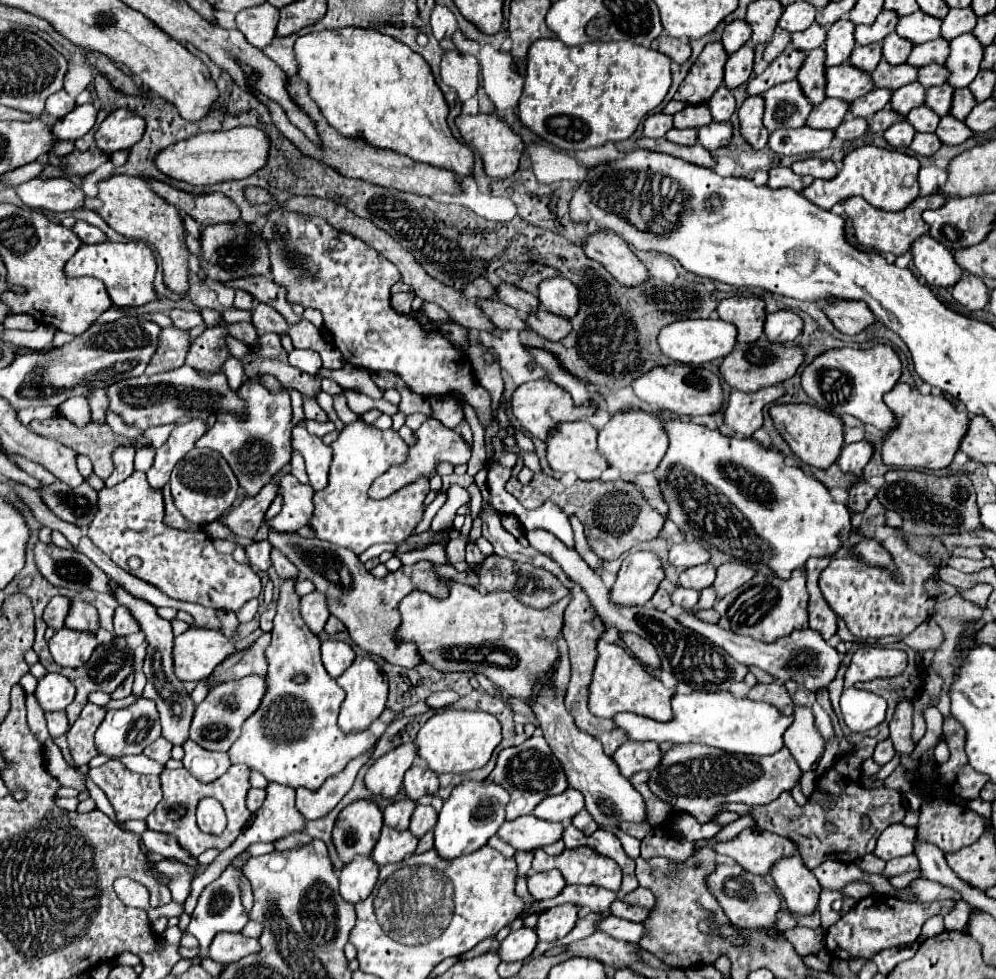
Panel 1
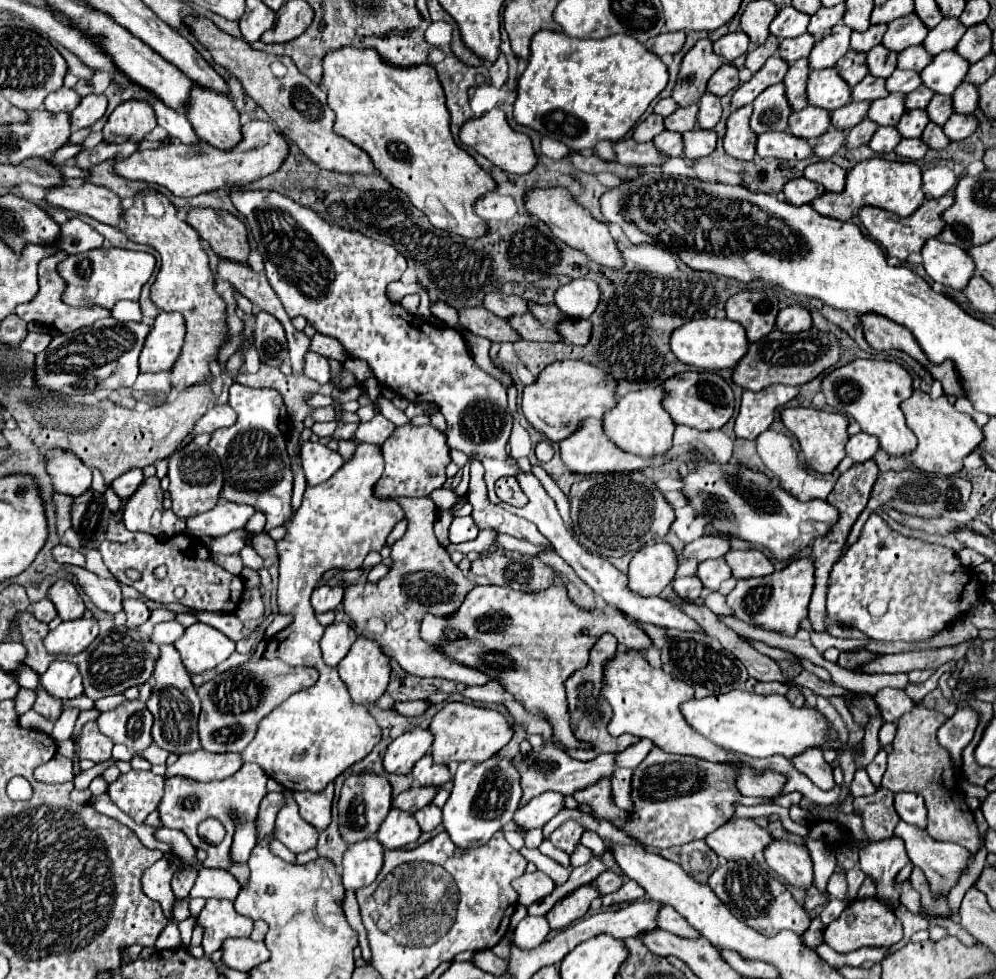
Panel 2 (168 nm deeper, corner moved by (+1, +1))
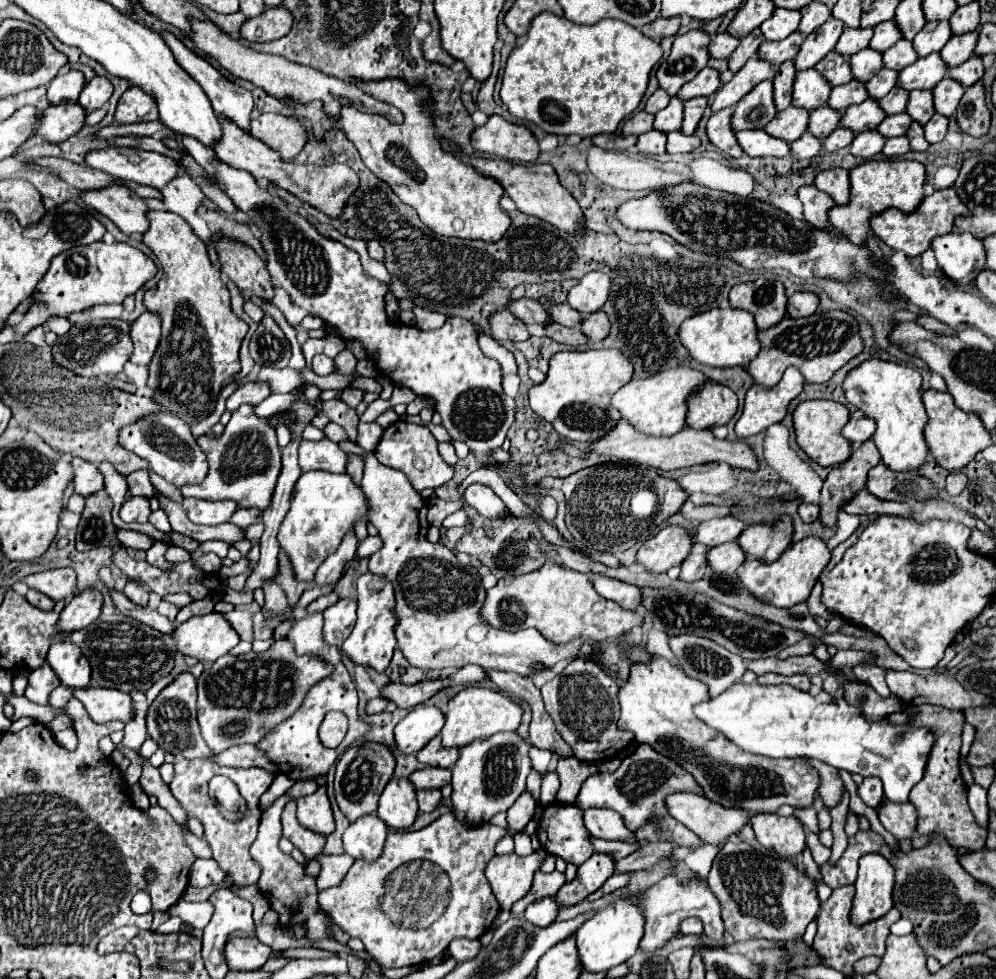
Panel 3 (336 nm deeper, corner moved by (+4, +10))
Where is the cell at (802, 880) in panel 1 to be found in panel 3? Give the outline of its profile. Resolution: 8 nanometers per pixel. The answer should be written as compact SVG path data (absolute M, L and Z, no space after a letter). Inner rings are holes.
M773 812L753 814L751 826L757 840L767 848L775 850L783 858L795 858L805 848L805 830L795 816L779 816Z

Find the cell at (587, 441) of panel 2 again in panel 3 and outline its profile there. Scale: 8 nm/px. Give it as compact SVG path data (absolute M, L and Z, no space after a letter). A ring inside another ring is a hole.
M621 420L617 424L617 428L613 428L613 432L609 432L609 436L605 436L605 440L597 440L597 444L589 444L593 452L597 454L607 454L607 456L617 456L623 460L631 460L643 466L651 466L663 472L669 470L677 470L677 468L689 468L689 466L697 466L697 464L709 464L709 462L725 462L733 468L741 468L741 470L751 470L755 472L759 468L757 456L753 452L751 446L747 446L741 440L719 440L713 436L711 430L693 430L693 428L683 428L681 432L673 434L673 436L649 436L643 434L639 430L633 428L633 424L629 424L627 420Z

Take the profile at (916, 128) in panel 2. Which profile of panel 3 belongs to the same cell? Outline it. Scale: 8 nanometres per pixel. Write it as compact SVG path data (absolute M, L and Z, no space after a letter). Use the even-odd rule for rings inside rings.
M905 112L897 114L897 116L887 116L879 126L877 126L877 132L883 136L883 138L893 138L893 136L903 136L909 126L911 126L913 120L909 120L909 116L905 116Z

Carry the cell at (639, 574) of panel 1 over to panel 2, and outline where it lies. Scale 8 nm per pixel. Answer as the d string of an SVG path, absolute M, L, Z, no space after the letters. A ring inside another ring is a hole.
M654 543L640 549L628 565L628 589L642 597L660 595L672 581L676 555L668 543Z

